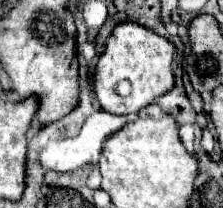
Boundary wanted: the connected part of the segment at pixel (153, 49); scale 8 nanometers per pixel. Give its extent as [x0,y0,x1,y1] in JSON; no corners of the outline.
[94,23,174,115]

